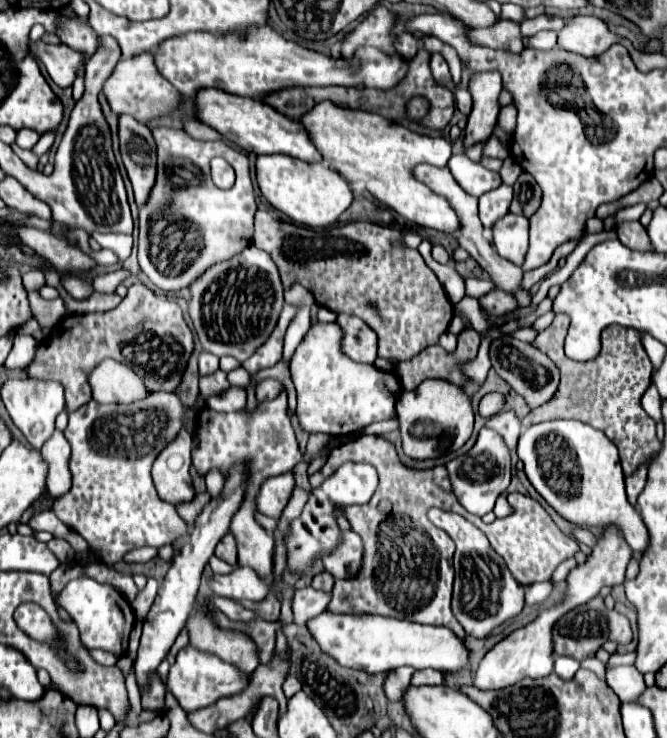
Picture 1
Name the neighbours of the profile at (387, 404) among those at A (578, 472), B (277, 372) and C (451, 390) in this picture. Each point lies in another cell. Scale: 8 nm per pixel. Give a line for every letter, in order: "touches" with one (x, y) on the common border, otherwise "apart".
A: apart
B: touches (294, 387)
C: touches (395, 403)

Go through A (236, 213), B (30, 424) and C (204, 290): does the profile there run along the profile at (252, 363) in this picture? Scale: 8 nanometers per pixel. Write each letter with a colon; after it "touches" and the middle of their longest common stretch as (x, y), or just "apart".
A: apart
B: apart
C: touches (268, 336)

